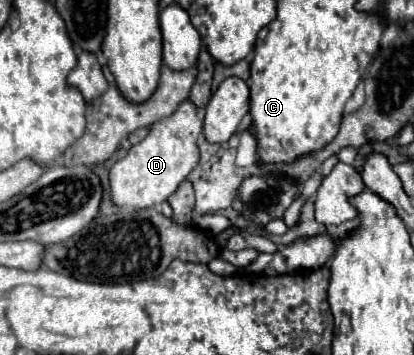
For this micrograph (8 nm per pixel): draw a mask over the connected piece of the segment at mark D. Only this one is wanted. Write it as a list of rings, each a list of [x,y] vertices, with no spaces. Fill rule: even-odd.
[[[185,101],[177,107],[177,111],[155,123],[149,135],[129,149],[129,153],[119,159],[109,169],[109,187],[111,201],[115,207],[131,207],[131,209],[147,209],[157,203],[163,203],[177,191],[181,181],[193,171],[199,163],[197,137],[203,131],[203,111],[199,111],[191,101]]]

